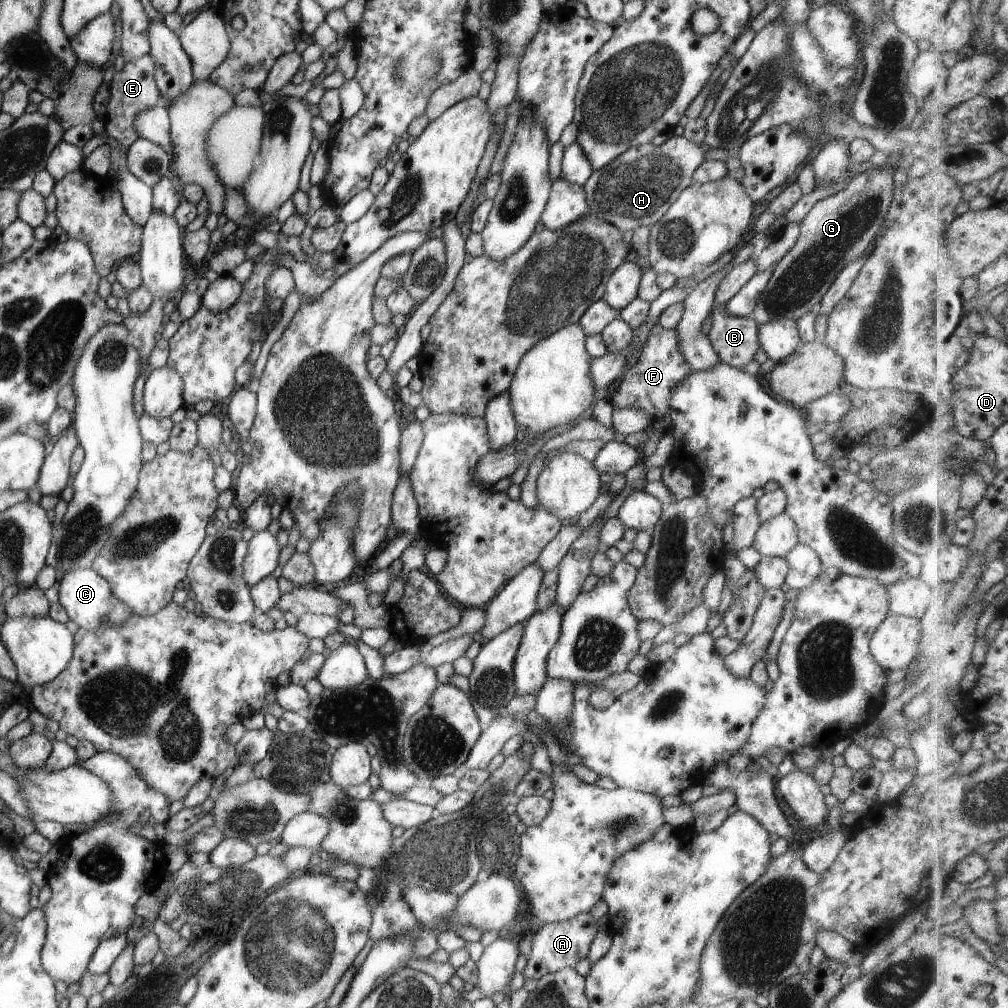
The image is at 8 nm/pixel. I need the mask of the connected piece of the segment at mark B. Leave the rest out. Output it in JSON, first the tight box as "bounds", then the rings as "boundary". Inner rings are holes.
{"bounds":[706,304,760,369],"boundary":[[[724,304],[712,307],[710,314],[710,328],[706,337],[715,354],[721,363],[741,369],[760,347],[758,324],[750,316],[725,314]]]}

